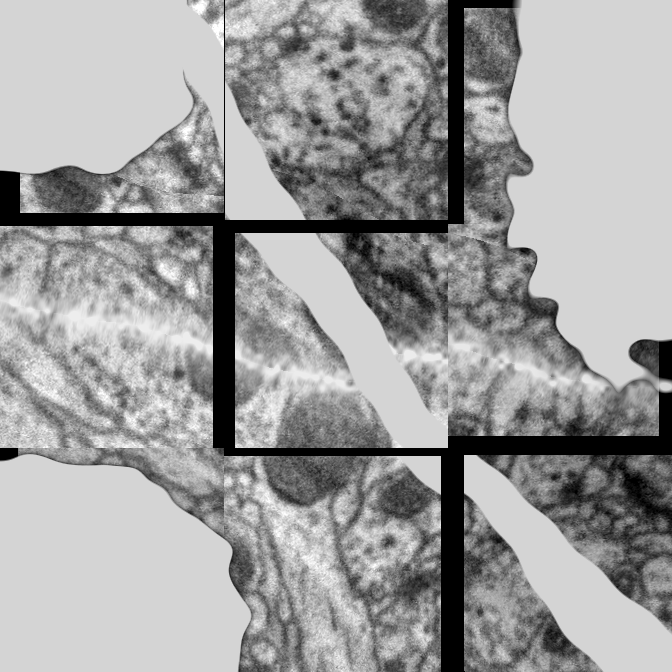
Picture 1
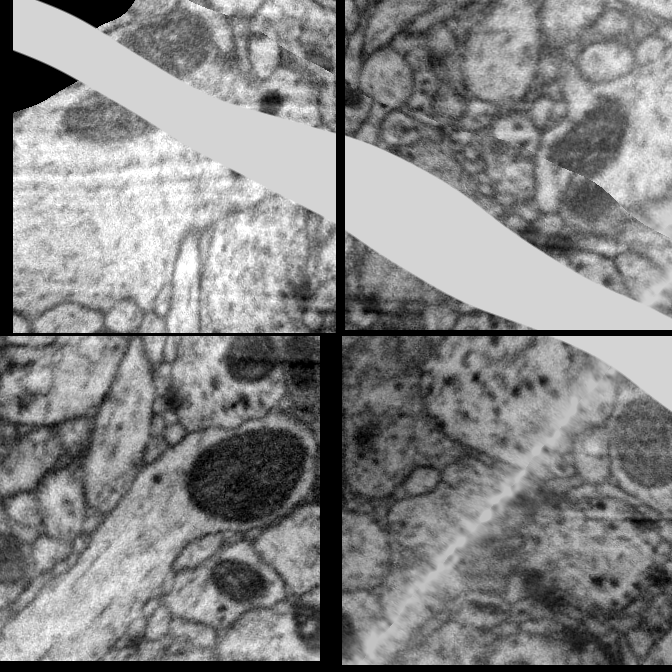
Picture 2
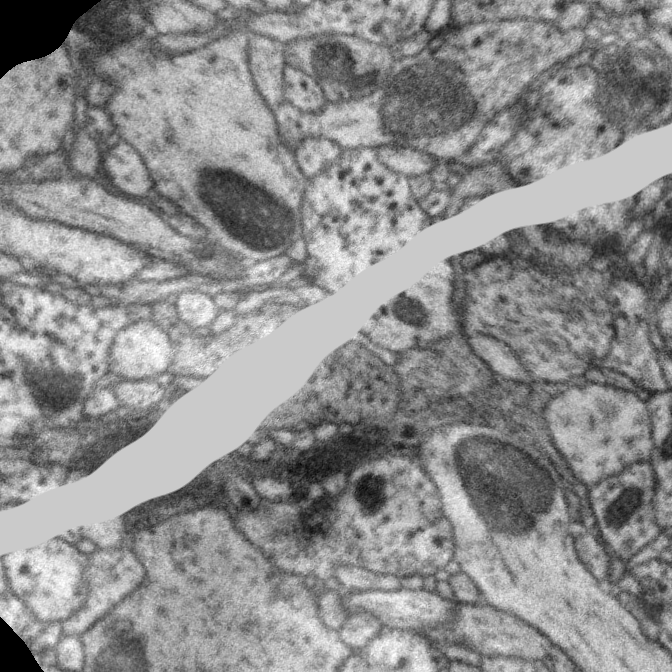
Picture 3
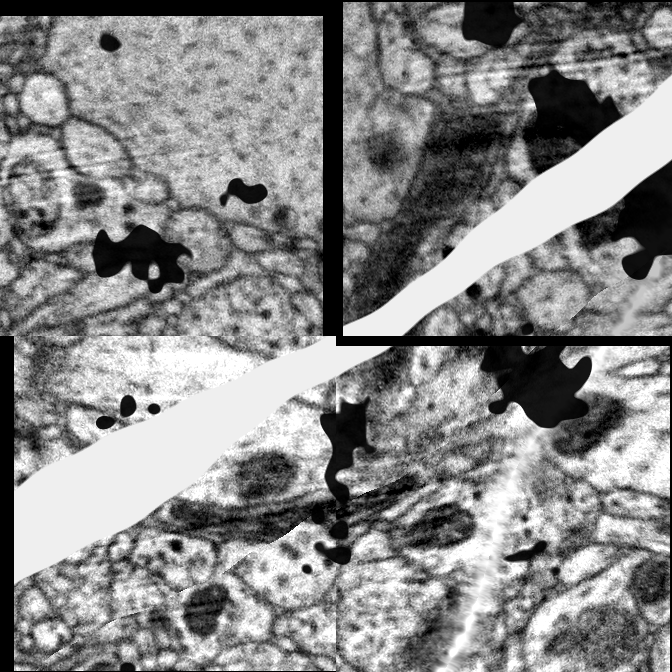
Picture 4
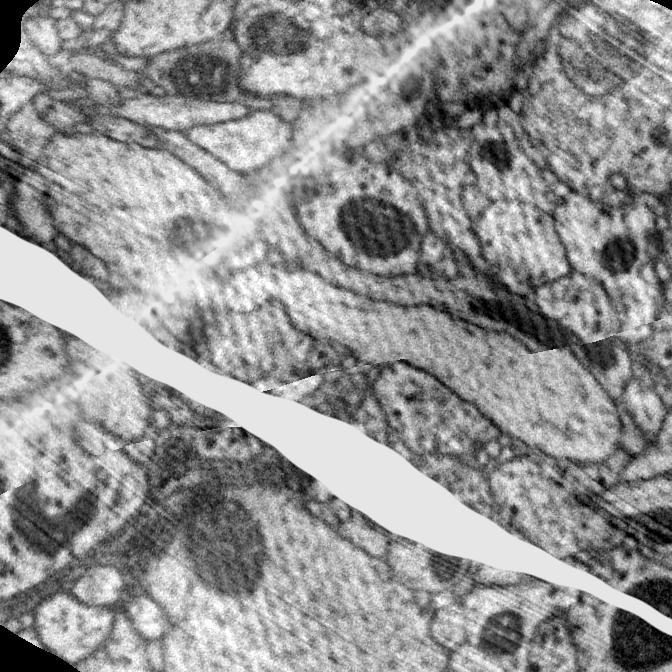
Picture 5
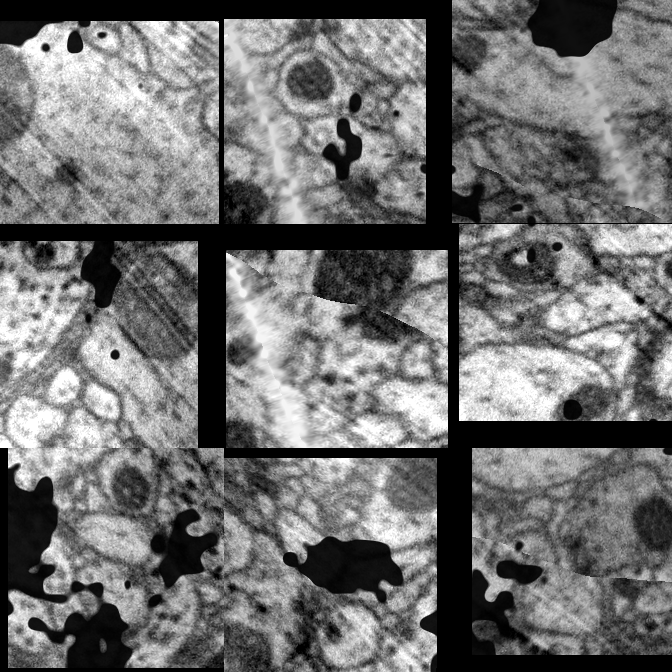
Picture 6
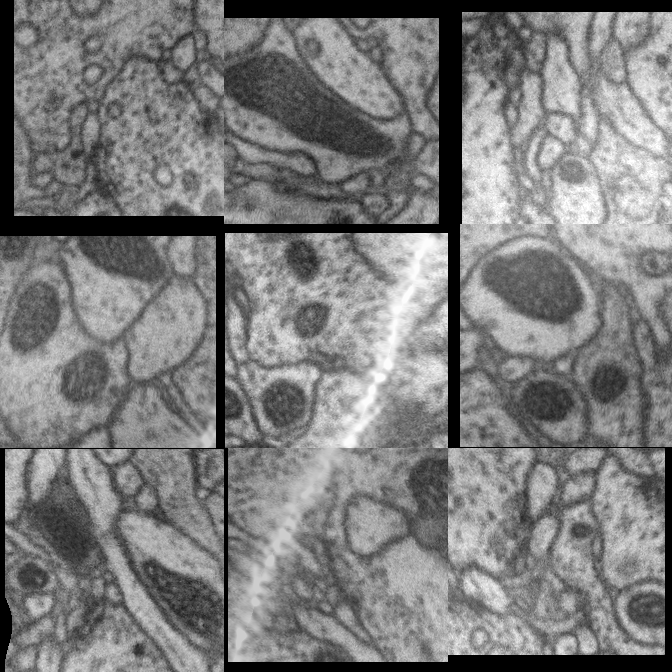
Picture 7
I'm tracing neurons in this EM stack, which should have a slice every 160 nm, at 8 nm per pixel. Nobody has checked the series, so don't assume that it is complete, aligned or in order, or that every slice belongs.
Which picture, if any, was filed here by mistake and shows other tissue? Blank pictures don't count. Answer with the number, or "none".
7

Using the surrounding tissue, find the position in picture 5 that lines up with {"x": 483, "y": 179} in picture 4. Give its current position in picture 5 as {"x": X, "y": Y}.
{"x": 155, "y": 495}

